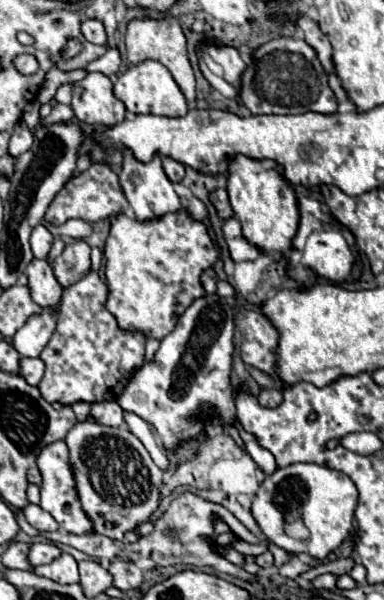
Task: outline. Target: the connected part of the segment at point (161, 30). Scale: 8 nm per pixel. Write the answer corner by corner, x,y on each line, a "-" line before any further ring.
175,17
169,19
135,19
127,25
127,37
125,37
125,45
127,45
127,57
133,65
147,61
147,59
155,59
161,61
173,75
175,83
179,85
179,89
183,91
185,99
193,105
195,103
195,77
193,77
193,69
189,65
187,59
187,47
185,47
185,35
181,31
181,25

